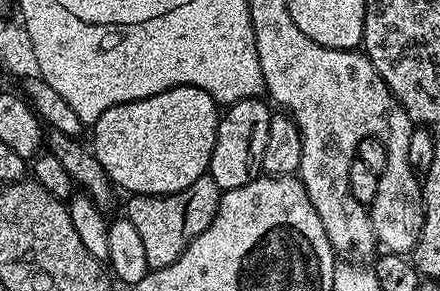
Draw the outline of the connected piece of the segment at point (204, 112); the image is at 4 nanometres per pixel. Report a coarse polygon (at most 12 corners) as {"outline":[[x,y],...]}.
{"outline":[[194,85],[103,111],[91,150],[118,190],[208,174],[219,106]]}

